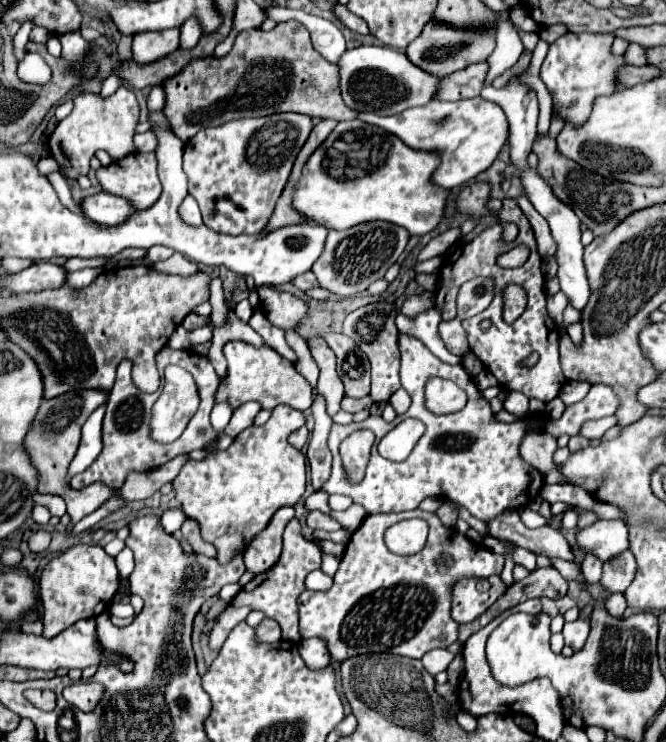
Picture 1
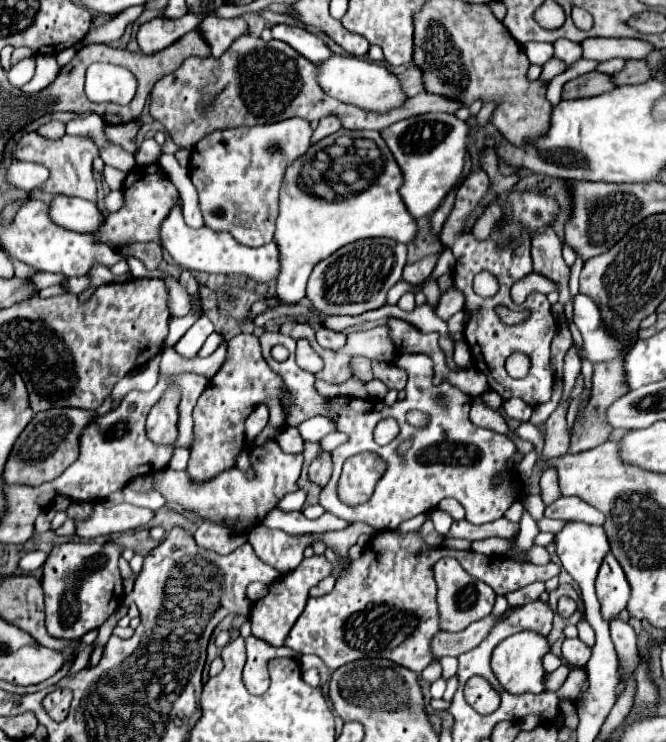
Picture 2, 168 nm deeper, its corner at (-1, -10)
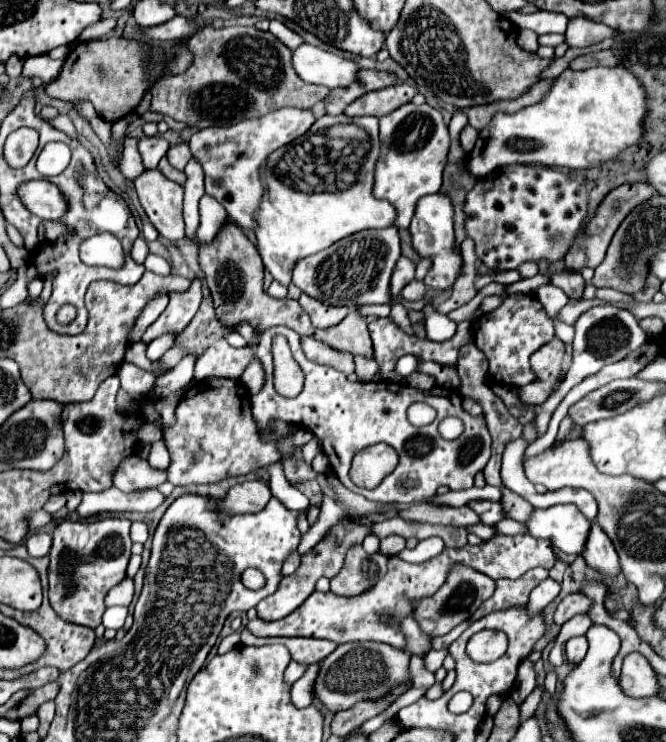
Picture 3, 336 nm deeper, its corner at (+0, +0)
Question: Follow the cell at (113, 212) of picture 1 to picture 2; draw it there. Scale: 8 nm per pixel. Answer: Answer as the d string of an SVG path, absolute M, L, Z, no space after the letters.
M70 196L54 198L50 204L50 216L58 222L58 226L84 234L98 232L104 224L104 214L94 202Z

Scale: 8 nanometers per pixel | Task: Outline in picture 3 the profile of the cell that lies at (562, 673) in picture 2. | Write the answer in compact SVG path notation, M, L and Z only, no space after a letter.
M536 687L520 706L520 725L530 718L541 701L542 688Z

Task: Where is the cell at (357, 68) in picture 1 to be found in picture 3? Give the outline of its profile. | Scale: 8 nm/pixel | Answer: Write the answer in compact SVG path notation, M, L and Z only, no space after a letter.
M301 44L293 52L293 68L307 84L321 84L327 88L349 86L355 80L359 66L337 54L321 50L311 44Z

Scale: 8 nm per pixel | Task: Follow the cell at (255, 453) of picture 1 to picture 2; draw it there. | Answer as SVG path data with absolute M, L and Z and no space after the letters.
M268 440L264 446L252 446L250 448L250 468L254 470L254 478L248 478L244 470L240 468L228 468L222 474L214 476L212 480L206 482L194 482L190 480L190 476L184 472L176 472L176 470L162 470L158 474L154 474L156 478L156 490L166 498L166 502L176 502L180 504L188 514L194 514L206 522L214 522L214 524L224 524L230 531L242 532L246 534L246 530L254 530L256 526L262 524L262 520L266 518L266 514L288 494L288 492L296 492L298 490L298 478L300 478L300 470L302 470L302 454L284 454L282 448L278 446L276 440Z

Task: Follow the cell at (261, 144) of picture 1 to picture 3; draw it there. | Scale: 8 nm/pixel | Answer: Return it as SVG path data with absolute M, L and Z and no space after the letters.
M281 108L255 120L243 120L235 126L213 126L213 128L199 130L191 136L189 148L191 154L203 166L205 192L223 204L229 218L237 226L241 226L243 230L255 228L253 212L257 210L257 202L261 202L265 190L259 180L259 166L267 160L267 156L273 150L303 136L313 122L315 116L311 114L311 110Z

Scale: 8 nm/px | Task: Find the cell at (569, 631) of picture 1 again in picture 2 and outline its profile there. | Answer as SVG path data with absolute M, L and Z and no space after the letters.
M564 638L562 642L562 658L574 666L574 668L582 668L588 658L592 654L592 648L588 644L584 644L580 638Z

